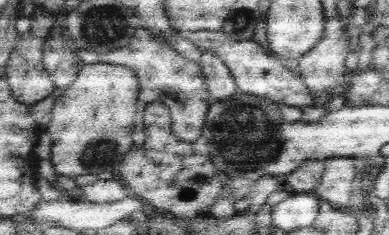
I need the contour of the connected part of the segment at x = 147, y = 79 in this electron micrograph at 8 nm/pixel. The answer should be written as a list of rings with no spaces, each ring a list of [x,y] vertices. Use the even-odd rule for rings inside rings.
[[[137,27],[134,37],[127,46],[101,55],[83,48],[75,49],[75,53],[81,64],[124,65],[135,71],[135,75],[138,76],[140,82],[140,93],[136,104],[136,115],[134,116],[134,137],[132,138],[134,148],[141,148],[146,141],[146,134],[144,133],[145,109],[148,104],[154,102],[161,102],[169,109],[172,133],[177,139],[192,144],[202,137],[206,116],[211,106],[206,79],[200,66],[186,60],[169,44],[157,41],[153,35],[149,35],[149,31],[143,29],[143,27]]]

